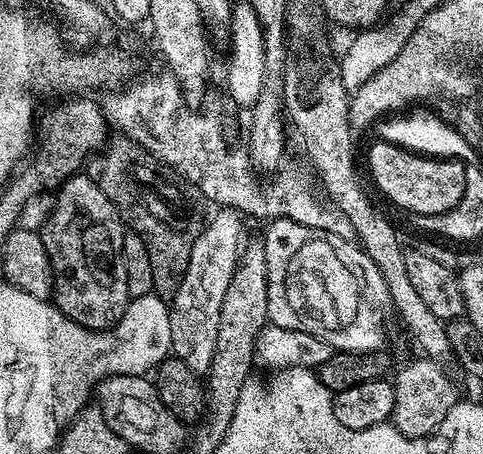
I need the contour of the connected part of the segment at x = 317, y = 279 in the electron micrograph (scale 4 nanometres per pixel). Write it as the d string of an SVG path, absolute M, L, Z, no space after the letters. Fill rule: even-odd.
M277 219L270 221L266 225L267 233L261 236L263 241L263 249L265 250L265 266L267 267L267 319L276 329L285 332L308 332L314 336L330 338L332 349L339 352L372 352L374 349L382 349L383 342L383 323L387 320L387 315L392 315L393 305L391 303L391 295L389 294L389 286L385 282L385 278L381 274L381 270L373 262L373 258L365 255L362 247L358 243L346 240L345 238L337 238L337 234L326 232L320 228L310 228L303 226L299 222Z

